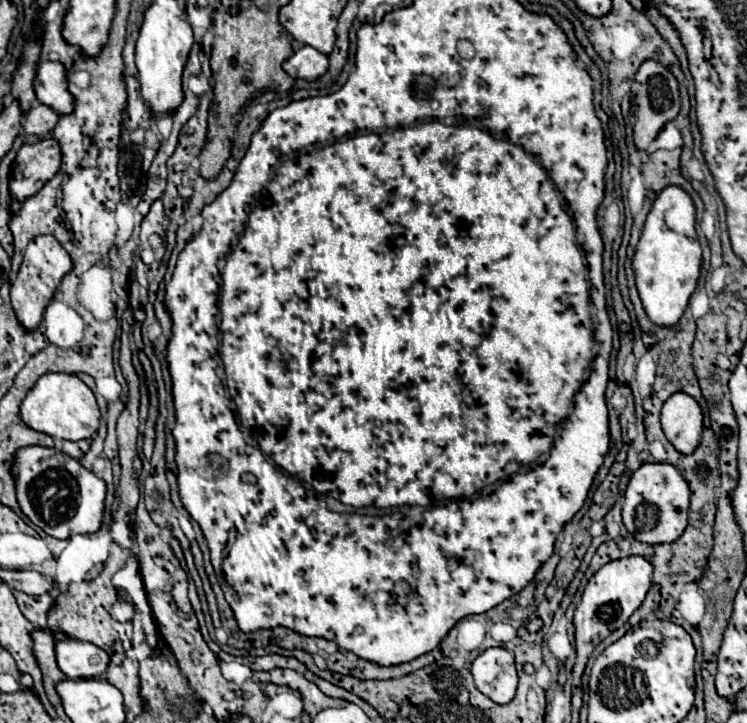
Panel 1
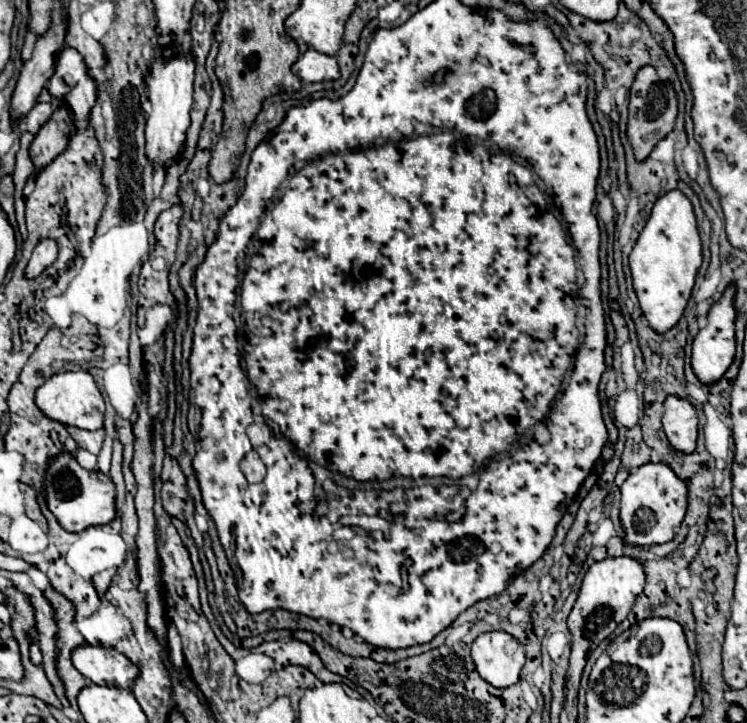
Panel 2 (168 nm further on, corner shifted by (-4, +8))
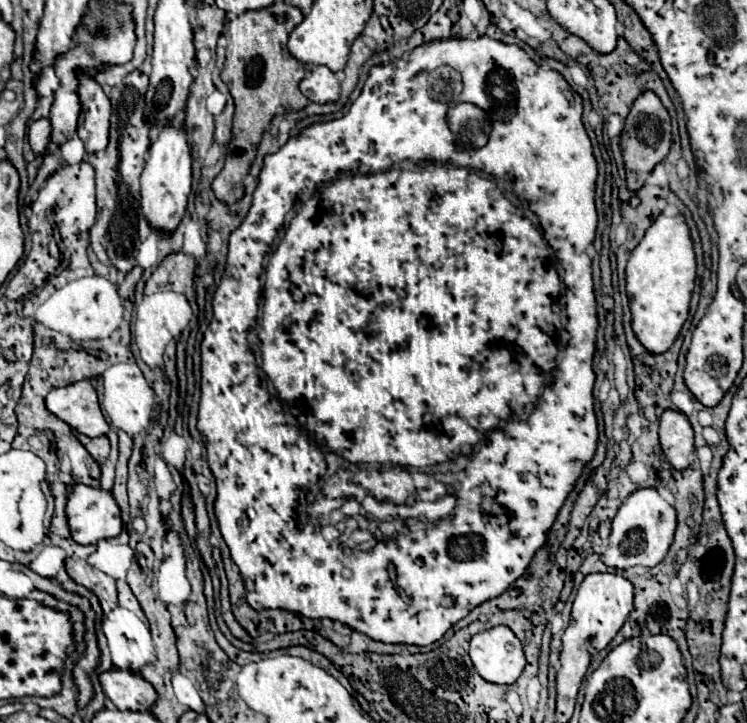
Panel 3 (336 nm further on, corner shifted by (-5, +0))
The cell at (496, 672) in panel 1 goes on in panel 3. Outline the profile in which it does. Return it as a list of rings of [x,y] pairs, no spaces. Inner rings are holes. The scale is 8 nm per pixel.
[[[494,626],[472,636],[468,652],[476,672],[494,684],[514,684],[526,666],[522,644],[508,626]]]

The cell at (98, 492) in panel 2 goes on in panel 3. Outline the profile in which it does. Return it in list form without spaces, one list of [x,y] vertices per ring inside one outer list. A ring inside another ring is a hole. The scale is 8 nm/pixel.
[[[76,484],[68,496],[68,526],[78,544],[96,544],[122,532],[120,508],[114,496],[102,488]]]

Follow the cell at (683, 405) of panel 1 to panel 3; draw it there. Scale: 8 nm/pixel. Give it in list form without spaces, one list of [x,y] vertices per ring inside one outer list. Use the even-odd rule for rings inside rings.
[[[666,410],[660,416],[660,446],[674,470],[688,468],[694,454],[694,430],[682,412]]]

